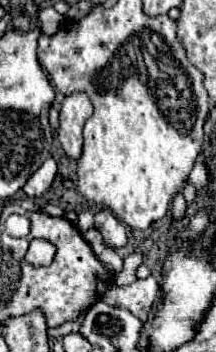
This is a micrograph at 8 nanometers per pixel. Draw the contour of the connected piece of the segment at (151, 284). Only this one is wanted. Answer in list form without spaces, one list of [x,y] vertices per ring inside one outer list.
[[[149,276],[145,280],[135,280],[129,286],[111,286],[107,290],[107,294],[103,296],[103,300],[109,306],[117,306],[117,308],[125,308],[129,310],[133,316],[137,316],[141,322],[149,320],[149,312],[155,304],[155,298],[159,298],[159,282],[155,276]]]

